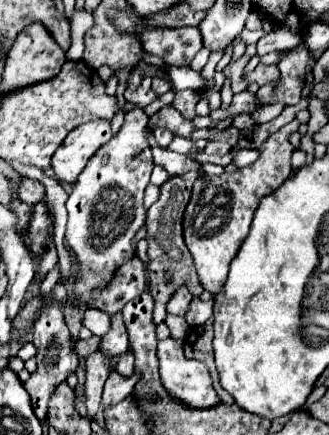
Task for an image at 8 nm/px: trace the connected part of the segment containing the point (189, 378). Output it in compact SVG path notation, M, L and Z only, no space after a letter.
M166 338L158 344L158 360L160 360L160 378L166 390L170 390L170 394L184 402L186 406L196 406L196 408L210 408L216 406L220 400L212 388L212 380L208 374L208 368L204 366L204 362L198 360L190 360L184 356L184 340L176 340L176 338Z

